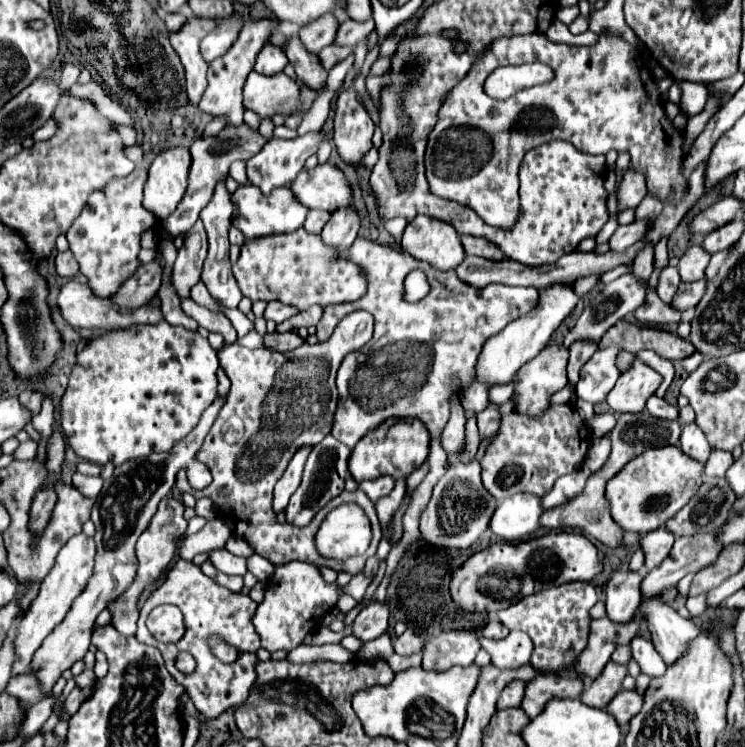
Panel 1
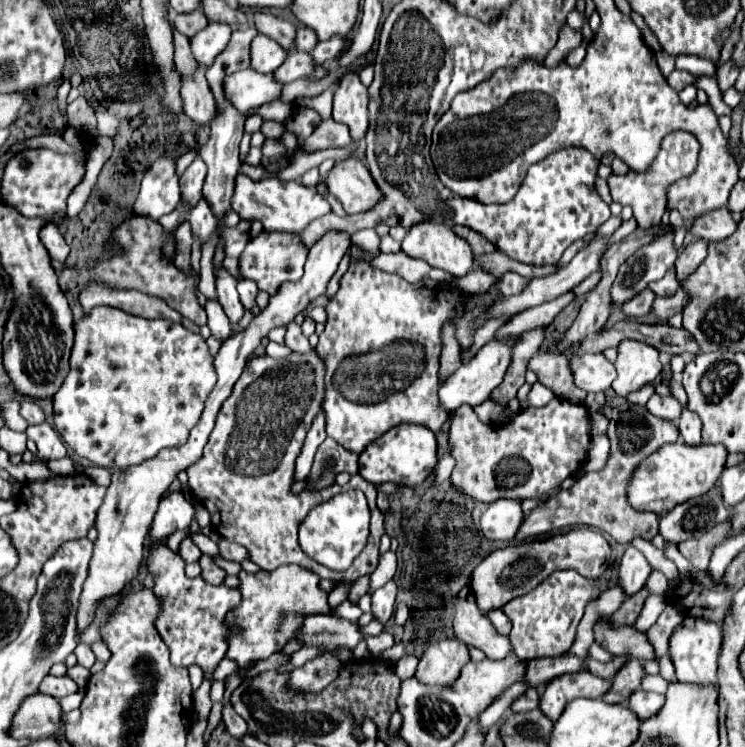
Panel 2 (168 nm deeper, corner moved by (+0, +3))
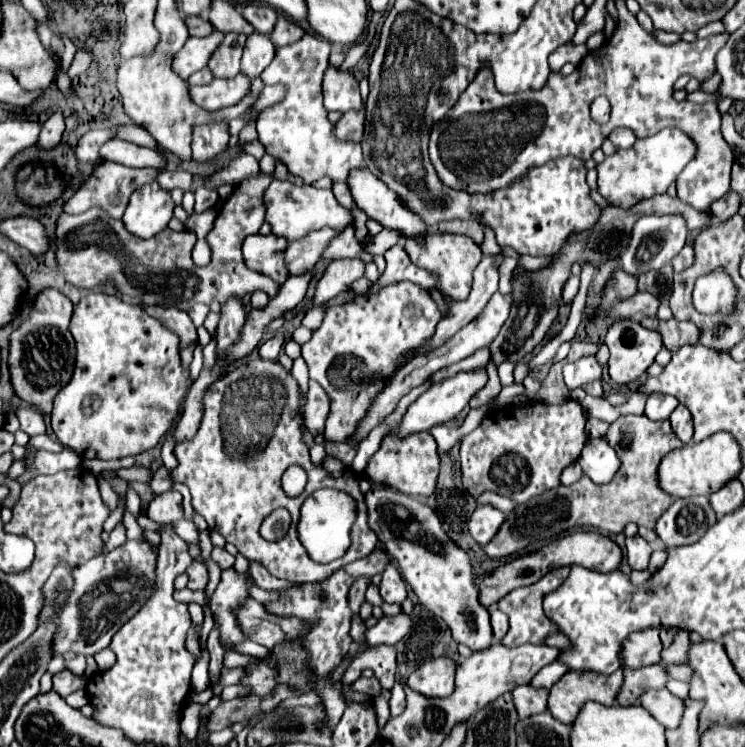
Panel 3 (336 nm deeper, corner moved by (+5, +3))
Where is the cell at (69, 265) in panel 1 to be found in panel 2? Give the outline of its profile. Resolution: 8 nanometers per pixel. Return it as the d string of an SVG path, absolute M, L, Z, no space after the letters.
M46 224L46 226L40 230L40 240L42 240L42 244L46 246L46 250L48 250L48 254L50 254L52 260L64 262L64 260L68 258L70 248L68 248L68 244L64 242L62 234L58 232L56 224Z

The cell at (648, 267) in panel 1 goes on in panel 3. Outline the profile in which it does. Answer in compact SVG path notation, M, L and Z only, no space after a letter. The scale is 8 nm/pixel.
M663 128L645 140L637 140L629 150L617 150L615 156L607 156L597 164L599 194L613 206L633 208L641 200L665 194L695 154L697 146L685 132L679 128Z

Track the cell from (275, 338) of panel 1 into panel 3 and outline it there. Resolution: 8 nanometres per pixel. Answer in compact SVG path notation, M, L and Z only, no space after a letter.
M333 260L327 266L327 272L317 284L317 292L313 296L313 308L325 304L329 298L345 292L355 280L359 280L365 272L363 260Z

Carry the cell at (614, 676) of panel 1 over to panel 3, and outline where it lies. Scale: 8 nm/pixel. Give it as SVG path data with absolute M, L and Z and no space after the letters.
M661 664L645 666L645 668L625 668L623 670L623 686L617 694L617 704L619 706L629 706L635 704L637 698L649 690L649 688L663 688L667 682L667 672Z

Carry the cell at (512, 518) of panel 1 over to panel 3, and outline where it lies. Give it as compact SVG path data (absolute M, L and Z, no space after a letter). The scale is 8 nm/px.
M491 504L477 506L477 510L473 512L473 516L469 520L469 532L479 544L485 546L499 532L505 518L507 516L501 510L497 510L495 506L491 506Z

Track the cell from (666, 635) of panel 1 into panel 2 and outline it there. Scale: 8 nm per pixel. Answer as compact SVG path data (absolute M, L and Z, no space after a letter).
M698 620L696 628L676 628L672 638L670 638L670 656L676 666L676 676L680 682L686 684L718 684L716 678L716 668L718 668L718 656L722 650L722 628L718 624L708 624Z

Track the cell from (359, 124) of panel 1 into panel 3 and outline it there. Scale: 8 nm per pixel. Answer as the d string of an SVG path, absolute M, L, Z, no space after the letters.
M327 68L323 78L323 96L327 110L361 110L363 100L359 94L359 84L351 72L341 72L337 68Z

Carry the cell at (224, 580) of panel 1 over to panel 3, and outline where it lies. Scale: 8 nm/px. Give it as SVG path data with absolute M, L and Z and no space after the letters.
M195 560L195 562L187 568L187 574L189 574L189 584L187 584L187 588L191 588L191 590L203 590L203 588L207 588L209 572L207 572L207 568L205 568L203 562Z

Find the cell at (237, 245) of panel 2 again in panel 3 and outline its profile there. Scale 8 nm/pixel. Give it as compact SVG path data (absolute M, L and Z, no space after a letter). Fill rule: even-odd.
M263 172L245 178L221 206L215 218L215 226L207 234L207 244L211 246L211 262L207 266L195 266L195 262L191 260L191 250L197 240L191 230L173 232L165 228L153 238L143 240L131 234L125 228L123 220L109 218L105 212L95 208L77 216L61 214L61 218L57 220L55 236L59 270L65 280L77 288L93 290L95 286L105 286L107 282L111 282L127 300L139 298L147 304L175 306L183 312L189 310L189 292L195 292L195 288L219 288L223 282L233 282L233 288L263 290L273 296L279 284L273 284L273 280L261 276L259 272L247 270L241 256L241 244L245 236L255 234L265 220L266 206L263 195L271 180L273 176ZM139 266L143 266L145 280L149 282L137 282L137 274L141 270Z

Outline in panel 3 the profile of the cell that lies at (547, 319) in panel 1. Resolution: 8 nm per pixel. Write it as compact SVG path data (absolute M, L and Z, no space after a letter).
M473 368L469 372L459 372L451 378L445 378L437 384L433 384L425 394L421 394L405 412L403 422L399 426L399 434L407 436L413 432L423 432L423 430L431 430L437 424L445 424L449 420L453 420L473 398L473 394L477 394L483 386L487 384L487 372L485 368Z

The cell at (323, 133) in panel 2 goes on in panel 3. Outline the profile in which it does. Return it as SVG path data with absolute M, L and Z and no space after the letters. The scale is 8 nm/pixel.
M345 112L335 124L333 134L345 142L361 142L363 136L363 112Z

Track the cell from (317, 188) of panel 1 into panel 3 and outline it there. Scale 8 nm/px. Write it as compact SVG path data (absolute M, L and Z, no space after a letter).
M365 166L355 168L349 174L347 186L355 206L385 228L401 230L405 236L425 232L425 224L421 224L421 220L417 220L401 200L397 200L397 194L389 192L389 188L385 188L385 184L381 184L381 180L377 180L377 176L373 176Z

